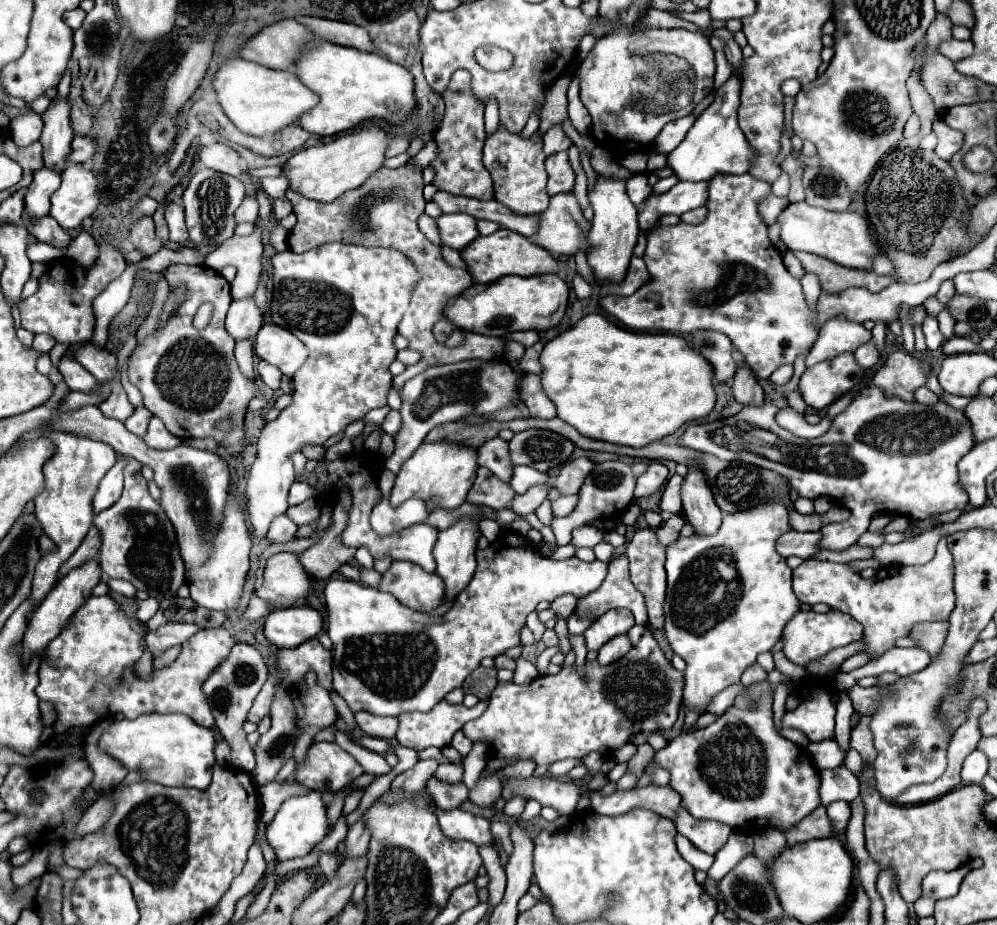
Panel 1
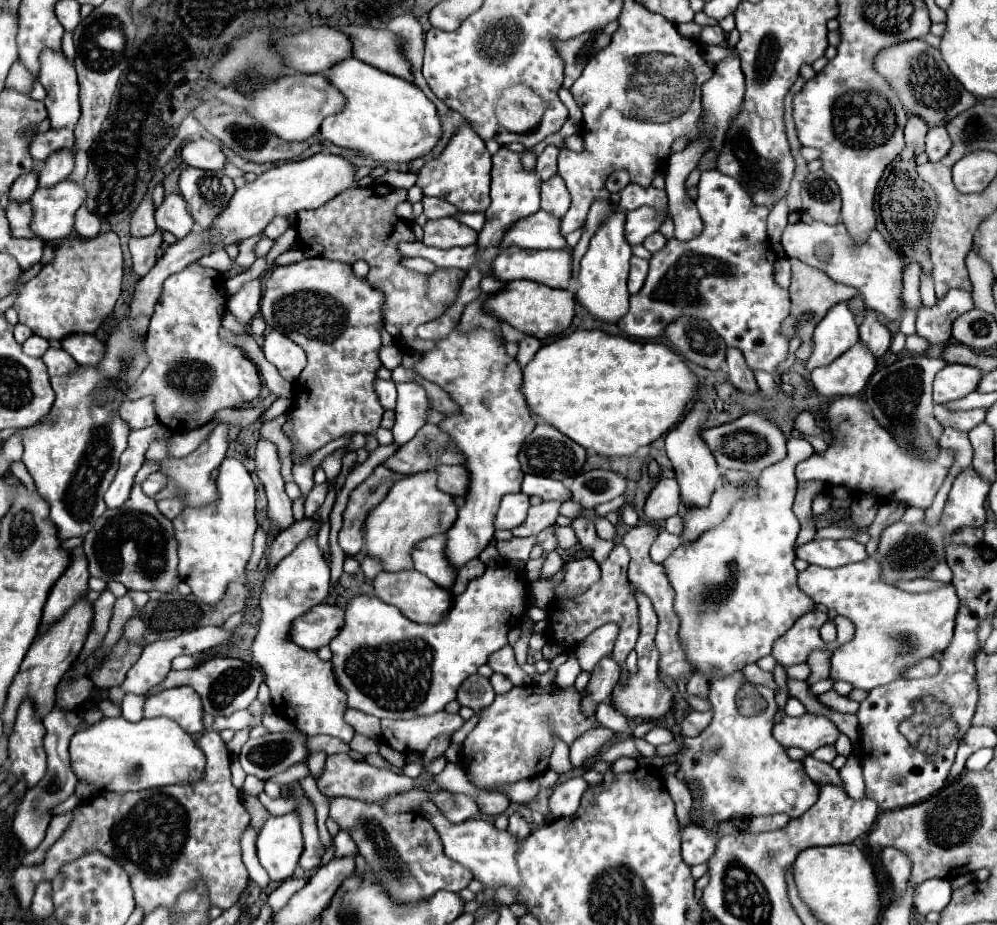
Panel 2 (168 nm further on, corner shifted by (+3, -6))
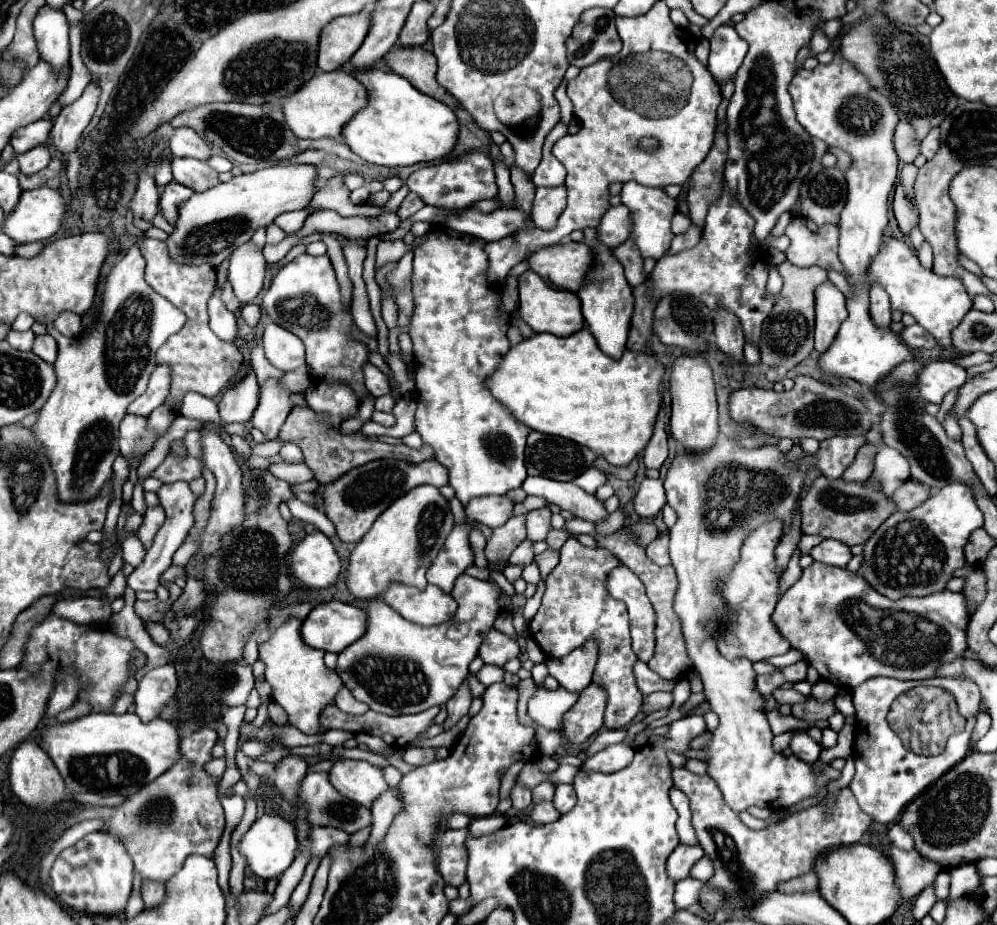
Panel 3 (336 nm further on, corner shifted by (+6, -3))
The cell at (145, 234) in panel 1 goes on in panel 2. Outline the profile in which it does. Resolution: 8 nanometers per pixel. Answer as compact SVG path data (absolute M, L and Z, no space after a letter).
M145 198L139 208L135 210L135 214L131 216L131 236L149 236L157 230L155 224L155 206L151 202L151 198Z

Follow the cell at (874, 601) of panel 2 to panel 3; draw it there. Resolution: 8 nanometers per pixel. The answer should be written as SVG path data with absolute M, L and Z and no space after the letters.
M818 561L802 569L800 579L778 601L772 619L780 633L792 643L792 647L802 649L822 679L852 689L878 675L894 679L928 679L934 677L936 667L962 657L966 651L968 611L962 593L946 589L926 597L906 595L894 601L870 587L860 571L830 567Z

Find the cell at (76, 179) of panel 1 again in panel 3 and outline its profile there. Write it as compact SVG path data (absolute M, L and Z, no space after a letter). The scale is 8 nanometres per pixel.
M38 187L32 191L24 191L20 195L20 201L18 201L16 209L12 211L12 215L6 215L2 231L18 243L32 243L32 241L50 239L62 227L62 219L66 215L66 205L68 205L68 201L60 189Z

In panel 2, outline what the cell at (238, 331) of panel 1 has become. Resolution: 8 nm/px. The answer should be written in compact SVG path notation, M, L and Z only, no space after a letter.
M255 278L241 286L237 294L227 300L227 308L247 326L259 312L261 302L261 278Z

